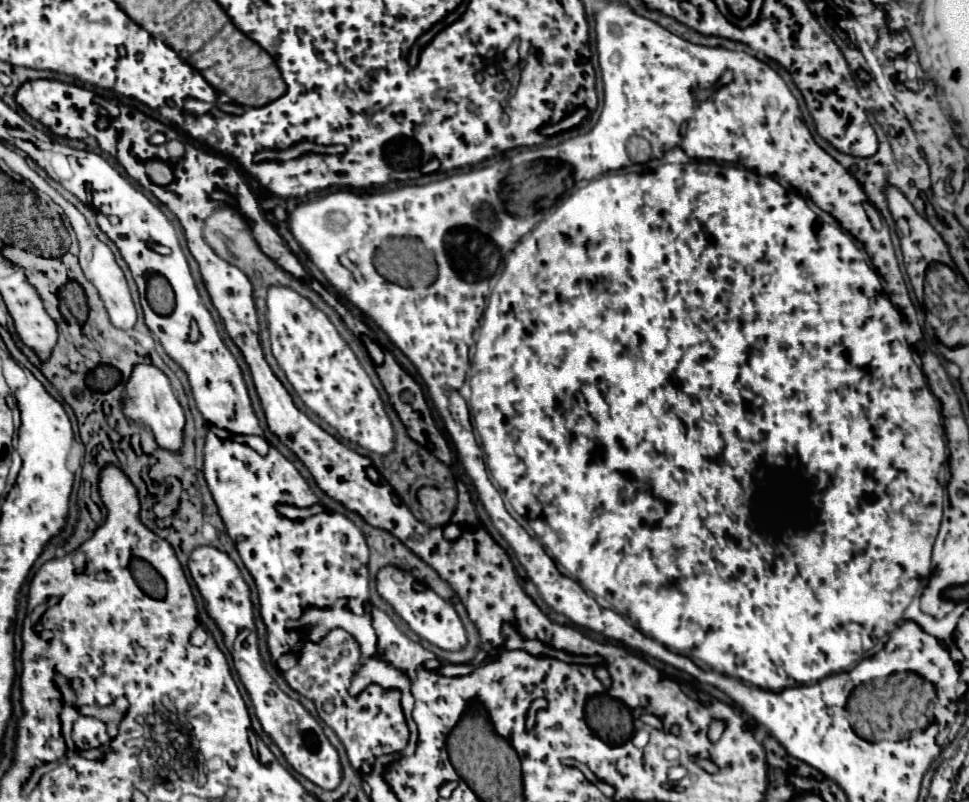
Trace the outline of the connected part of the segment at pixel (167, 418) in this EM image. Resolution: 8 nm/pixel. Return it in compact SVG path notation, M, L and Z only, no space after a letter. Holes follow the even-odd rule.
M140 364L134 368L130 380L126 382L126 400L124 400L124 414L132 422L140 422L154 428L156 442L166 450L180 450L182 446L182 430L184 430L184 412L182 406L170 386L170 380L150 364ZM130 380L142 380L142 390L138 390L138 384ZM156 400L156 406L154 406Z

